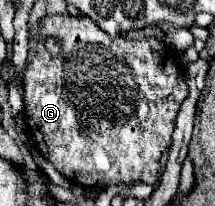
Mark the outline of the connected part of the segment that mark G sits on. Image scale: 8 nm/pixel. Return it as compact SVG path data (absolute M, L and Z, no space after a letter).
M47 16L43 20L45 28L43 28L43 34L39 38L39 42L51 32L53 36L61 38L65 42L65 50L61 50L61 54L57 58L51 58L49 52L39 44L37 46L37 56L29 62L27 66L27 72L25 72L25 122L29 126L29 132L31 136L35 138L35 144L39 148L39 152L71 182L71 184L81 184L85 188L95 188L95 190L103 190L111 184L135 184L135 182L145 182L145 184L157 184L159 180L159 160L161 160L161 154L171 146L171 134L173 134L173 128L175 128L175 118L177 118L177 112L183 104L183 100L187 98L189 94L189 88L187 88L187 82L185 82L185 74L183 70L179 68L177 64L177 58L175 58L175 52L165 46L165 42L161 40L151 40L151 38L141 38L141 40L125 40L121 36L115 36L115 38L109 38L109 34L105 34L105 30L101 30L91 18L87 16Z

